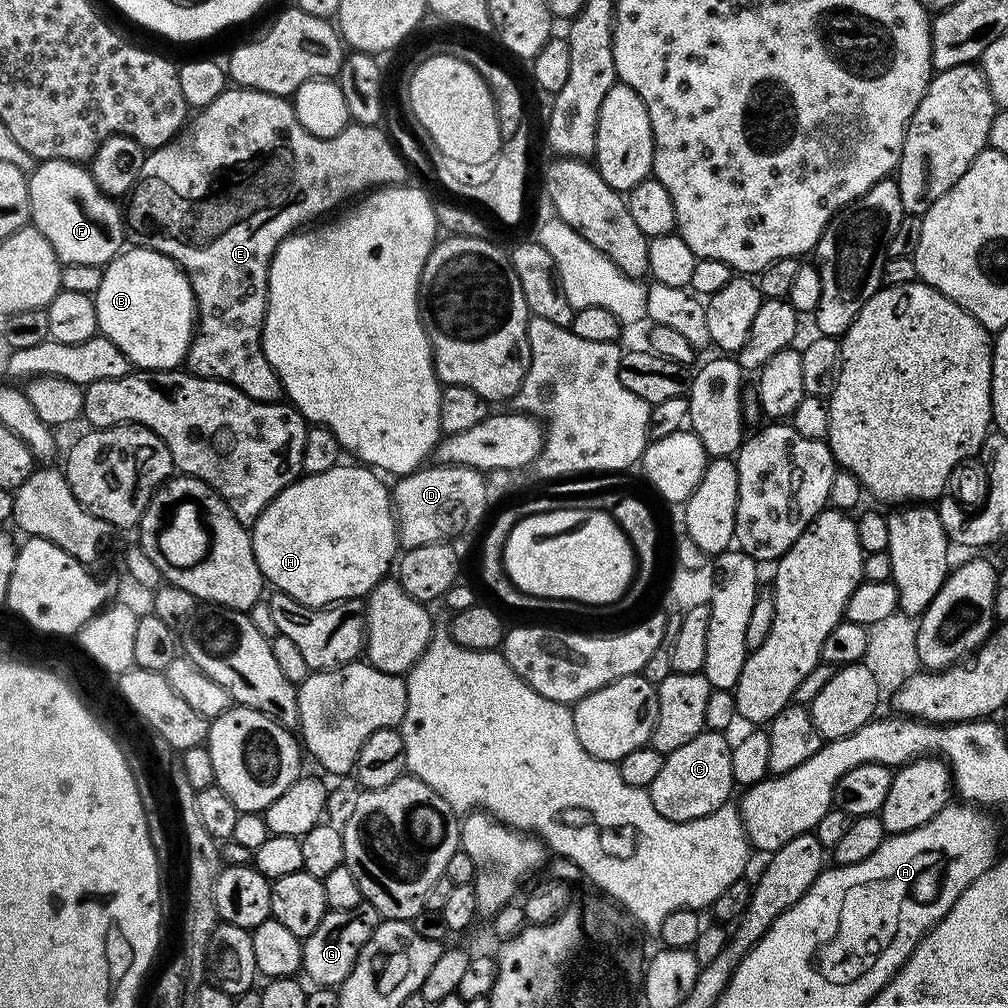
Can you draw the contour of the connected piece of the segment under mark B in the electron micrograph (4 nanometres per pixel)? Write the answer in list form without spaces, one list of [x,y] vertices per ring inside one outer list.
[[[143,246],[135,247],[125,247],[119,256],[114,257],[109,264],[103,265],[102,286],[98,286],[94,297],[96,301],[96,313],[98,314],[99,335],[110,338],[110,342],[114,342],[114,346],[118,346],[118,350],[122,350],[122,354],[126,354],[129,365],[135,366],[137,369],[149,372],[167,372],[179,369],[185,363],[188,348],[192,345],[192,333],[196,330],[196,299],[192,293],[192,283],[189,282],[187,274],[166,254],[155,252]]]

